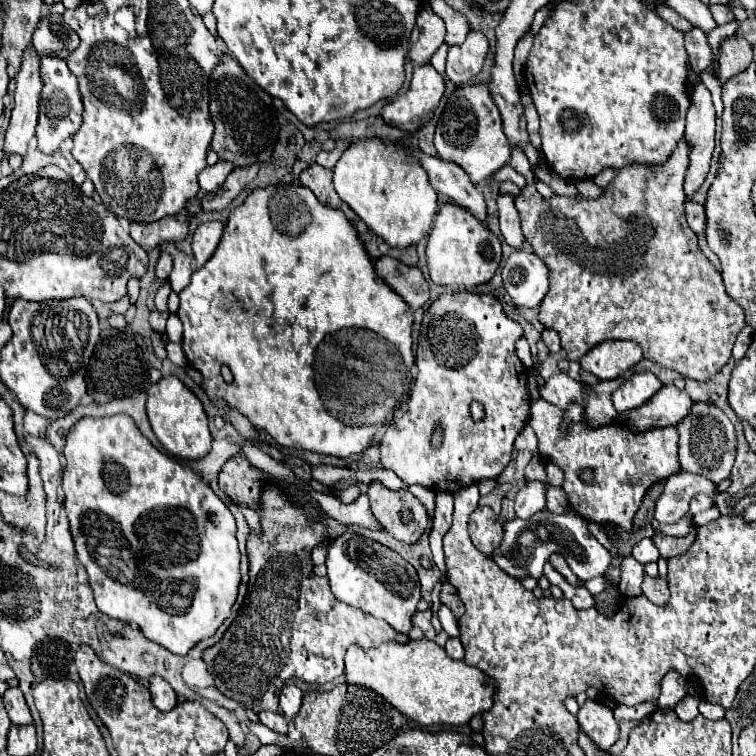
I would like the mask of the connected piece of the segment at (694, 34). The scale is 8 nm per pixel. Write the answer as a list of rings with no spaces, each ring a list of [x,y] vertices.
[[[692,28],[684,34],[684,44],[690,60],[690,68],[694,72],[702,72],[712,62],[712,52],[708,46],[707,35],[698,28]]]

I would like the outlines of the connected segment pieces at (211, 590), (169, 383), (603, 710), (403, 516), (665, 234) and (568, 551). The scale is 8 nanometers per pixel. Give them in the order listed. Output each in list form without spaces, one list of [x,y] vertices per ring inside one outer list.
[[[126,414],[78,420],[66,434],[64,456],[66,456],[66,468],[62,474],[62,490],[66,494],[64,508],[66,508],[66,514],[70,520],[70,532],[72,532],[74,544],[76,544],[76,554],[78,554],[78,560],[84,566],[86,574],[90,576],[88,580],[94,590],[94,600],[96,600],[98,610],[108,614],[110,618],[118,618],[122,622],[134,620],[146,638],[162,644],[172,654],[188,654],[196,642],[200,642],[216,632],[216,628],[228,618],[230,608],[236,600],[238,582],[240,582],[240,550],[238,550],[236,522],[234,522],[232,512],[192,468],[188,468],[188,466],[180,464],[178,460],[174,460],[172,456],[160,452],[148,438],[144,438],[142,432],[136,428],[134,420]]]
[[[166,376],[148,388],[146,410],[156,438],[172,456],[182,460],[196,460],[208,456],[212,436],[208,430],[204,406],[176,376]]]
[[[588,700],[584,706],[580,706],[578,712],[578,724],[584,734],[588,734],[594,744],[602,750],[610,750],[610,746],[618,740],[618,722],[612,716],[612,708],[598,700]]]
[[[374,480],[368,486],[368,498],[374,516],[394,538],[412,544],[428,528],[426,508],[412,492],[396,492],[386,488],[382,482]]]
[[[680,140],[678,142],[678,148],[674,150],[674,154],[670,156],[670,160],[660,166],[660,168],[646,168],[646,166],[640,166],[640,164],[632,164],[632,166],[624,166],[622,170],[616,172],[616,178],[612,180],[612,184],[604,190],[604,194],[598,198],[598,200],[576,200],[576,198],[568,198],[568,196],[554,196],[554,198],[542,198],[538,194],[538,190],[534,188],[534,176],[532,176],[532,168],[526,160],[526,156],[520,152],[520,150],[514,150],[512,152],[512,160],[510,164],[522,174],[526,176],[526,186],[520,190],[518,196],[514,196],[514,206],[520,214],[520,224],[522,224],[522,232],[526,236],[526,240],[532,244],[534,248],[534,254],[544,260],[544,264],[548,266],[550,270],[550,290],[546,294],[546,298],[542,300],[540,304],[540,314],[538,314],[538,320],[546,326],[546,328],[552,328],[560,334],[560,340],[562,340],[562,348],[564,352],[568,354],[570,360],[580,360],[580,356],[584,356],[588,352],[588,348],[594,348],[596,344],[604,342],[604,340],[614,340],[614,338],[620,338],[620,340],[632,340],[636,342],[642,352],[644,352],[644,358],[664,366],[664,368],[670,368],[670,370],[676,370],[680,372],[682,376],[690,378],[690,380],[698,380],[698,382],[708,382],[712,380],[720,370],[722,366],[732,358],[732,344],[738,336],[738,332],[744,328],[744,312],[742,308],[732,302],[732,298],[726,294],[724,290],[724,284],[722,284],[722,276],[720,272],[714,270],[714,266],[708,262],[708,258],[702,254],[702,250],[698,248],[698,242],[696,242],[696,234],[688,228],[686,220],[684,220],[684,200],[686,200],[686,194],[682,190],[682,182],[684,182],[684,172],[686,172],[686,166],[688,166],[688,146]]]
[[[540,510],[530,520],[518,520],[518,518],[508,520],[504,524],[504,540],[502,540],[500,548],[492,554],[492,560],[514,578],[532,576],[538,580],[542,574],[542,566],[546,564],[548,556],[554,552],[564,556],[564,560],[568,562],[572,572],[582,582],[592,580],[596,576],[604,576],[612,564],[612,552],[606,550],[590,534],[588,522],[572,510],[568,514],[550,514],[548,510]]]

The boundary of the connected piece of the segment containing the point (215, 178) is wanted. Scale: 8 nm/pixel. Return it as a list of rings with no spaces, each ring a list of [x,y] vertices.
[[[218,160],[214,166],[208,166],[200,172],[200,176],[198,176],[200,188],[204,192],[216,192],[232,170],[234,170],[234,164],[228,164],[226,160]]]

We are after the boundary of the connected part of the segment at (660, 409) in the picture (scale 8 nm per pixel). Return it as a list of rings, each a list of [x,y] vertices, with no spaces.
[[[665,385],[648,404],[632,410],[626,416],[626,424],[636,430],[660,428],[660,426],[676,426],[680,418],[684,418],[690,410],[690,396],[685,390],[678,389],[675,385]]]

